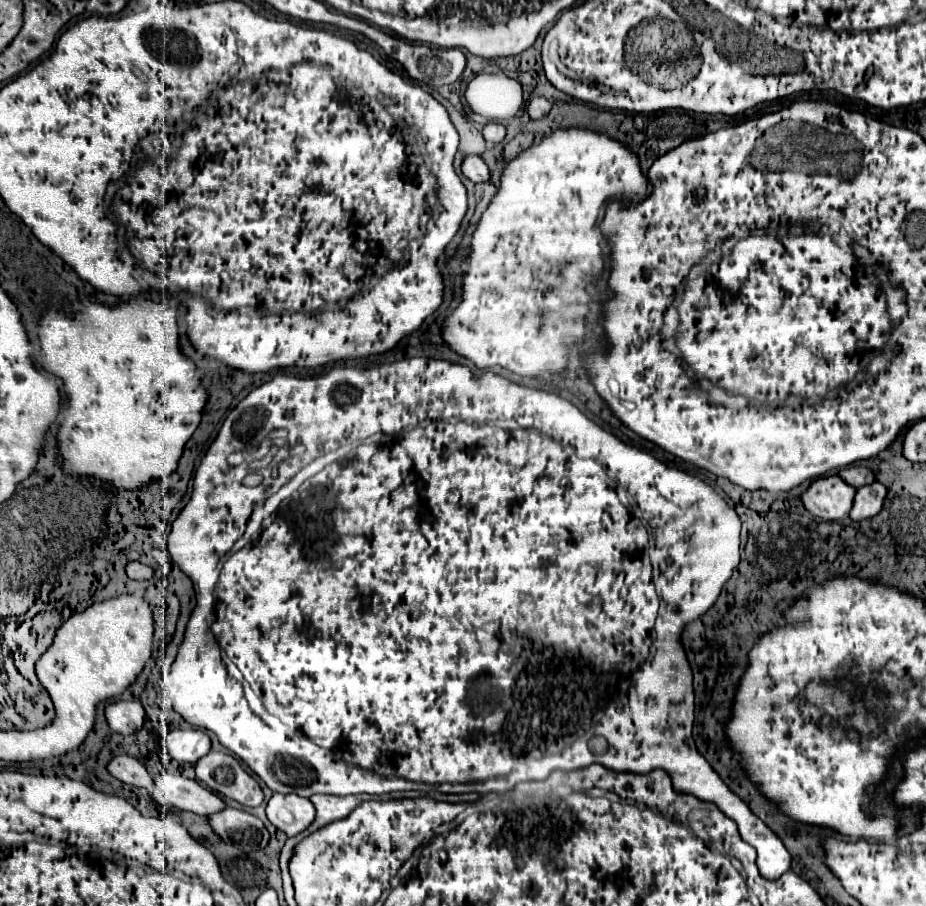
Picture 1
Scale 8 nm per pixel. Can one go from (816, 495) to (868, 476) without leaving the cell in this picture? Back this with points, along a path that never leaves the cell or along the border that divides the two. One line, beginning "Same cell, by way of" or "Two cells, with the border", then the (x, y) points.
Two cells, with the border (837, 473), (844, 481), (846, 481), (846, 483), (848, 483), (848, 485), (856, 487), (857, 490)

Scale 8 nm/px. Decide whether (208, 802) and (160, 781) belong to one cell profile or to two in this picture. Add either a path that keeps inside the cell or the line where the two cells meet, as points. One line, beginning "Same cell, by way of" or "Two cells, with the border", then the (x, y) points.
Same cell, by way of (194, 797)

